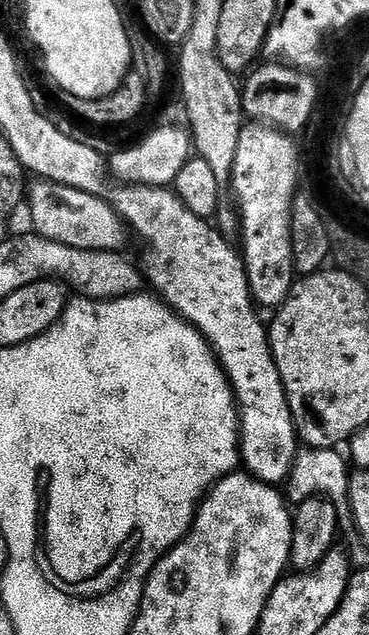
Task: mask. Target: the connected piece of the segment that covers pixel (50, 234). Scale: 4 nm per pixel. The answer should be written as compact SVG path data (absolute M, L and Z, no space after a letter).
M38 181L35 184L29 188L28 203L30 199L30 223L34 226L31 228L37 234L60 245L89 251L117 252L125 245L128 227L105 198L59 183Z

